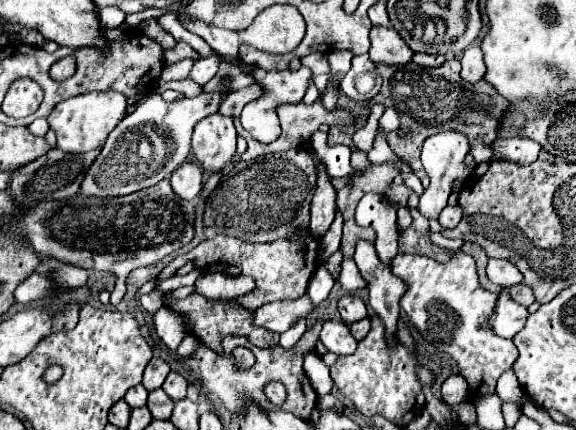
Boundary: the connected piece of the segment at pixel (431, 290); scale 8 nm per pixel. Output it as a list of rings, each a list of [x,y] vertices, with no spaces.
[[[458,251],[448,263],[438,263],[424,255],[398,253],[392,261],[392,271],[408,283],[408,293],[402,303],[408,321],[428,343],[456,359],[460,375],[470,383],[470,393],[478,397],[492,393],[498,377],[516,361],[518,351],[510,339],[494,335],[488,325],[496,295],[480,287],[472,255]]]

